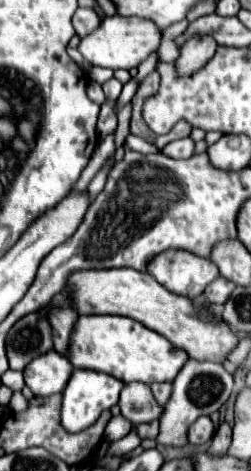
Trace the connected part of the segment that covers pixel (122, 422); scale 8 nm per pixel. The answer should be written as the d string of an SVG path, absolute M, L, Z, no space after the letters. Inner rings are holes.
M116 415L116 417L112 417L112 419L108 421L108 425L106 425L106 429L104 429L104 437L106 437L108 441L118 441L118 439L126 437L126 435L130 433L130 429L132 429L132 423L130 423L126 417Z

